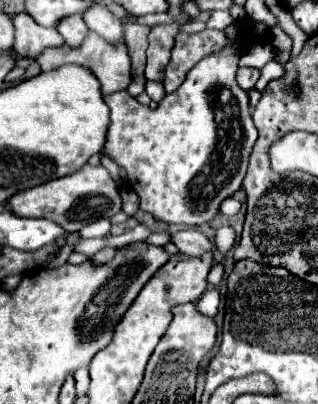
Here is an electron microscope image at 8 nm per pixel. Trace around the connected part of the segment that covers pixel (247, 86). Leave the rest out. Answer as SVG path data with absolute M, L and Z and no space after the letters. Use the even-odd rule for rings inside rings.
M240 67L238 73L236 73L236 83L244 89L244 91L250 91L254 87L254 83L258 81L260 77L260 71L258 69L252 69L252 67Z

